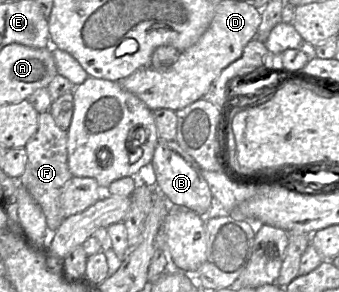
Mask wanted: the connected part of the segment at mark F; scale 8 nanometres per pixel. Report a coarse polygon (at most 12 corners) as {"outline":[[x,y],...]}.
{"outline":[[49,111],[26,143],[18,179],[50,233],[65,219],[60,197],[73,177],[67,131]]}

